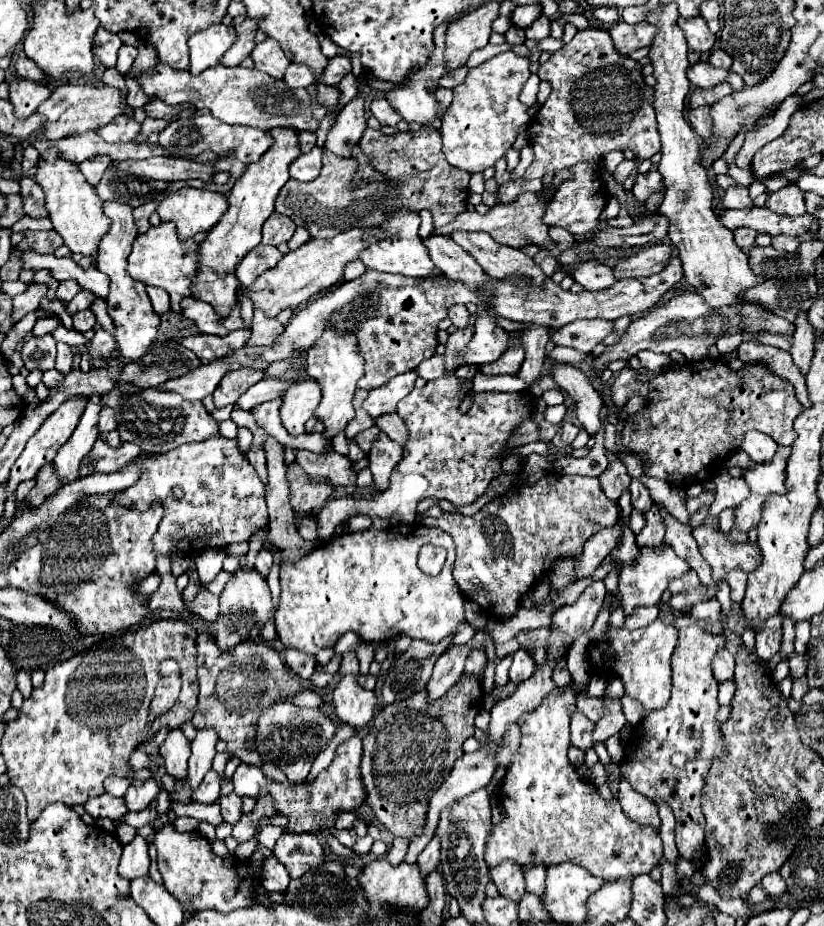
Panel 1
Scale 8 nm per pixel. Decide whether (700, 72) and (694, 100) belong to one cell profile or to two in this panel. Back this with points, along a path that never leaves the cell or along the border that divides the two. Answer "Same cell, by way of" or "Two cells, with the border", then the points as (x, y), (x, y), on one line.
Two cells, with the border (693, 88), (714, 87), (718, 86), (719, 83), (727, 81)

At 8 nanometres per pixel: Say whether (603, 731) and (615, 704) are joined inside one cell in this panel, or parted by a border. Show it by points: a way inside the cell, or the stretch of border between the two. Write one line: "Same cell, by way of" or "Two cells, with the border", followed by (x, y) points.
Same cell, by way of (609, 717)

